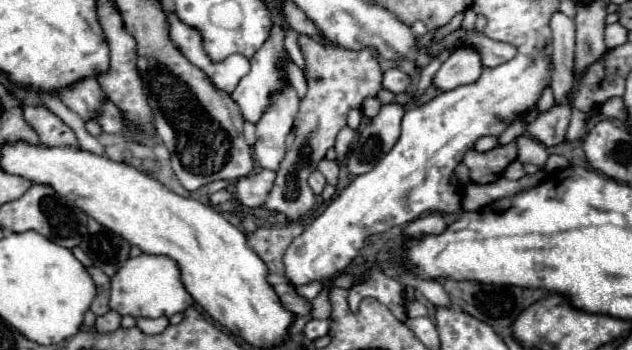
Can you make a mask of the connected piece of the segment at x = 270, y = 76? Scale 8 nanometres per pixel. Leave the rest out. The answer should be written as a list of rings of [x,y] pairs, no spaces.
[[[273,25],[271,27],[271,35],[269,39],[263,43],[263,47],[251,57],[251,71],[239,81],[239,85],[235,87],[235,91],[231,93],[231,97],[237,101],[237,105],[241,107],[241,113],[245,117],[245,121],[257,123],[261,119],[261,115],[269,109],[271,97],[277,91],[285,89],[285,81],[287,81],[287,65],[289,65],[289,53],[283,45],[285,41],[285,31],[281,25]]]

